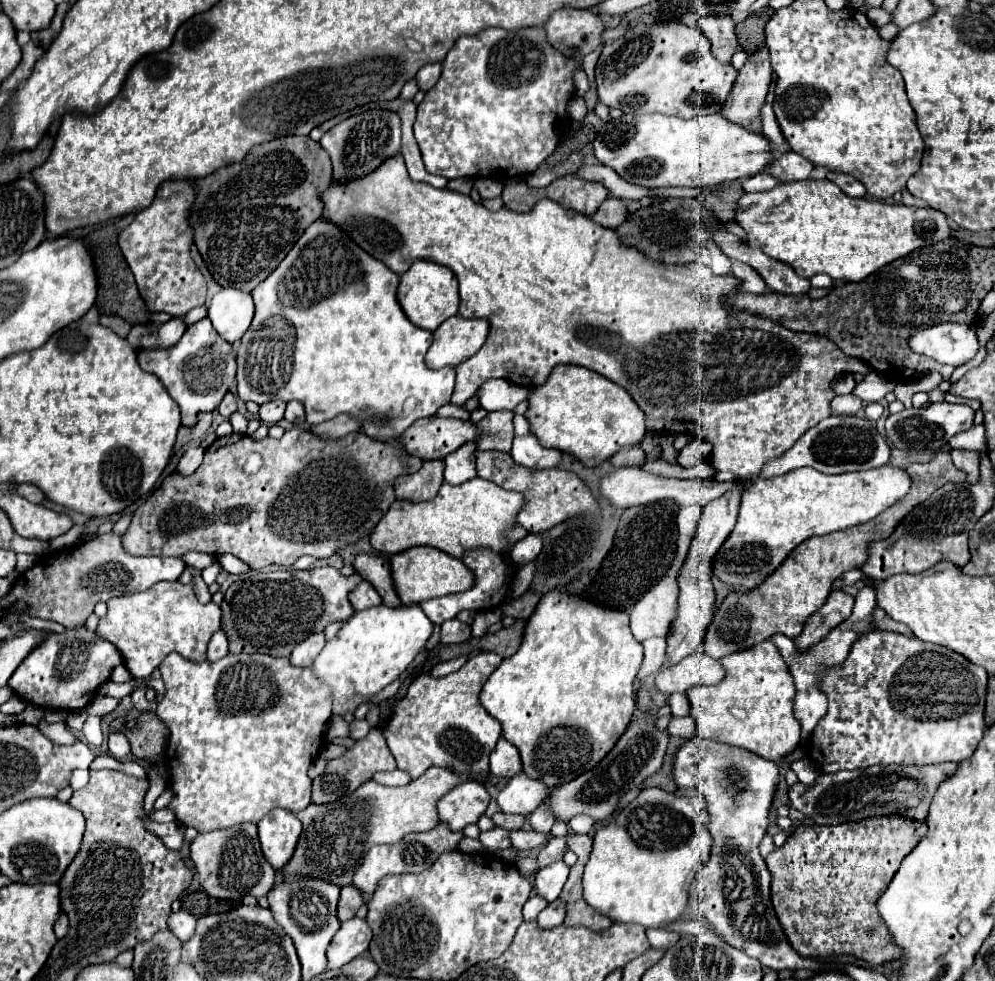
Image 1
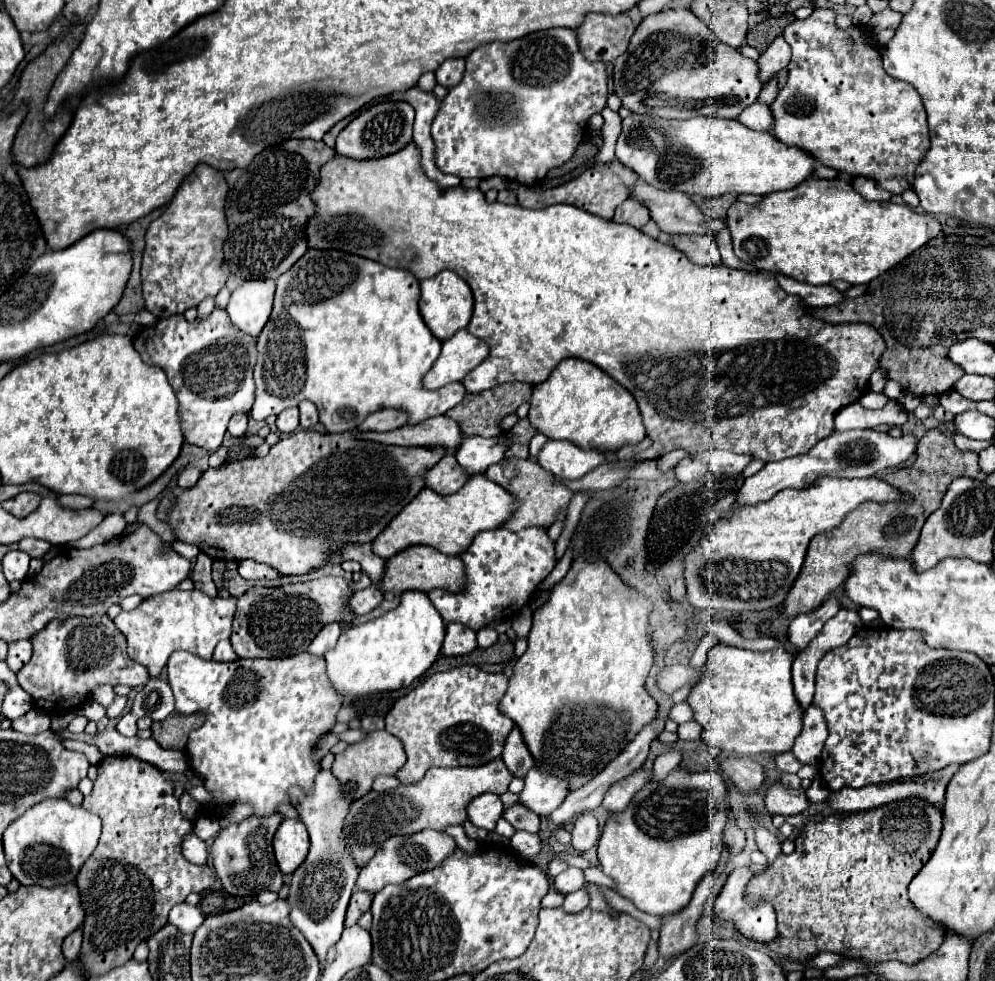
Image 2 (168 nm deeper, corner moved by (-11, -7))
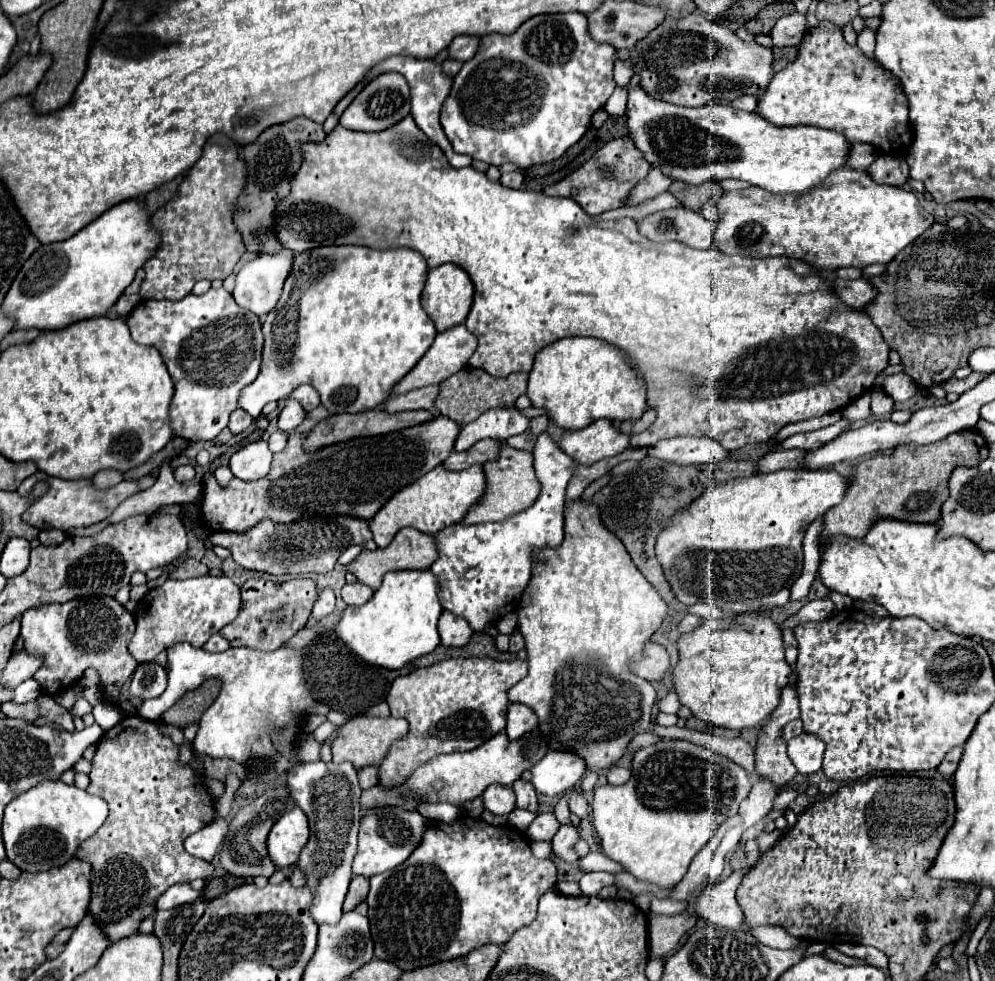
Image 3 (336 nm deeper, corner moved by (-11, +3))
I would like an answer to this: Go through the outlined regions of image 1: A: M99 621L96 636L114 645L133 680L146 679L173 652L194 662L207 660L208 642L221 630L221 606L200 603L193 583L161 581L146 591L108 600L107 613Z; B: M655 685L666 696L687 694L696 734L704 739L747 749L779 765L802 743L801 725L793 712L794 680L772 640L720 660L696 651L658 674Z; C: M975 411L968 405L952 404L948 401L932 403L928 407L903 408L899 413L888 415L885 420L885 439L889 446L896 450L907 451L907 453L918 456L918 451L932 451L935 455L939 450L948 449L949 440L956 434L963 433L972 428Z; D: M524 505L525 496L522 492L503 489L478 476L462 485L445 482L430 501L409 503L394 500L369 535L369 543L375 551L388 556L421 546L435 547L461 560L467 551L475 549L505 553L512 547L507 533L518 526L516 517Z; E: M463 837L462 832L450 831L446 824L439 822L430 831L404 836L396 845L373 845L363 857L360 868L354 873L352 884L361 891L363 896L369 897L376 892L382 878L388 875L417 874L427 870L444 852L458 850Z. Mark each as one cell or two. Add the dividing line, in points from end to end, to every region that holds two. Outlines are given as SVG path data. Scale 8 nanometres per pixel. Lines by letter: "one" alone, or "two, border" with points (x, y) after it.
A: one
B: two, border (719, 660), (725, 671), (723, 678), (715, 684), (696, 684), (687, 693)
C: one
D: one
E: one

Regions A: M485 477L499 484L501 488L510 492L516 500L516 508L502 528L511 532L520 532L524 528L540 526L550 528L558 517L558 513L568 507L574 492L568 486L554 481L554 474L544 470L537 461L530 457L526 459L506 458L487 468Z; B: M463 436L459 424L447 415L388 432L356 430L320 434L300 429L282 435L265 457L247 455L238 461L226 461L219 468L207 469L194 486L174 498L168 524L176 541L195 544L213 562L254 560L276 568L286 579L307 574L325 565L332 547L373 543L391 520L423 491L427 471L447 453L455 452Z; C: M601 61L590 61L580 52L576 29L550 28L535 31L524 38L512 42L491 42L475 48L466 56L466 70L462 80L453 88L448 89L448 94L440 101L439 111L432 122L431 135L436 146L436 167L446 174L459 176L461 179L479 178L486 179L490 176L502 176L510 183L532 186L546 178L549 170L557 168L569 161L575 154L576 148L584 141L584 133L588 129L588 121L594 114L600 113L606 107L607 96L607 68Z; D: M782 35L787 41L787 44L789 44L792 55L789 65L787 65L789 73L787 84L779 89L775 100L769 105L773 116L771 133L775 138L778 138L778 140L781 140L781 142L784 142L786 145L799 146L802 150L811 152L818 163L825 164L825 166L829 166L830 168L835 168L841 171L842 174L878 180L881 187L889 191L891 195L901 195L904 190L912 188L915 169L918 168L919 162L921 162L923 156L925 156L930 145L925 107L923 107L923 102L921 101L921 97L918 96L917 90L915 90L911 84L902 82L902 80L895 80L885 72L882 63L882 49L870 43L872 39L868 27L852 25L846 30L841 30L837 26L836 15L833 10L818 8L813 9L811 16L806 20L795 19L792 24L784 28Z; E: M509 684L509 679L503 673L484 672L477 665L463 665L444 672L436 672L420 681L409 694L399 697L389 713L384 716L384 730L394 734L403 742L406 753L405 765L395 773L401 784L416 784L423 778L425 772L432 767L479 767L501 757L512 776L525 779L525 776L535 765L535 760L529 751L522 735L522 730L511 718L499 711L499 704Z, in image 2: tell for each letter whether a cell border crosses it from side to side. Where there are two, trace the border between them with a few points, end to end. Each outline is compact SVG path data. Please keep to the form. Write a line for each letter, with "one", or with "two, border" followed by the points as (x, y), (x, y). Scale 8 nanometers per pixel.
A: one
B: two, border (354, 432), (359, 439), (394, 445), (441, 446), (448, 452)
C: one
D: one
E: two, border (516, 725), (504, 740), (501, 756)

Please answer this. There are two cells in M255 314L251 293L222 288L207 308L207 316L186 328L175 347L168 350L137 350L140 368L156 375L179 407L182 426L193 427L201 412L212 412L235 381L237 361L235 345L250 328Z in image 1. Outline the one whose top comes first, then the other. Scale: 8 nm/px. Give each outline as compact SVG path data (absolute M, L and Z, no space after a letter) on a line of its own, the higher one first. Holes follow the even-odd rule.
M222 288L207 308L214 330L230 344L236 345L250 328L255 314L251 293L236 288Z
M205 316L186 328L175 347L168 350L137 350L140 368L156 375L179 407L182 426L193 427L201 412L212 412L235 381L235 345L224 341Z

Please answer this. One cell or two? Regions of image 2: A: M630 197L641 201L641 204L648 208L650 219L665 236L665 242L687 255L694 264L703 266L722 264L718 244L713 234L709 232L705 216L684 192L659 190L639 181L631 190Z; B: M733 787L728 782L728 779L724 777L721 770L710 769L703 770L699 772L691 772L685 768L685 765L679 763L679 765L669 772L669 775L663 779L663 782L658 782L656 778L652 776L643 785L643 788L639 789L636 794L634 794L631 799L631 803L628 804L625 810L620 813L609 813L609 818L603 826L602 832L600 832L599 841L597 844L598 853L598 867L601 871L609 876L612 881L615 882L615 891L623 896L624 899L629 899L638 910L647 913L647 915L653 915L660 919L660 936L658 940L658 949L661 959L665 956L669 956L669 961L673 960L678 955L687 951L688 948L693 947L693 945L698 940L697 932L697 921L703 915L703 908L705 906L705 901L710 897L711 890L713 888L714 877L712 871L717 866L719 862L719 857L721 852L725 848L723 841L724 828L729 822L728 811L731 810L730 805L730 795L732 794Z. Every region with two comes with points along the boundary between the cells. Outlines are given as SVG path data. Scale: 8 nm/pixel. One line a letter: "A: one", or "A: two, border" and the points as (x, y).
A: two, border (710, 233), (677, 233), (665, 236)
B: two, border (711, 871), (697, 883), (693, 890), (693, 895), (684, 907), (673, 914), (659, 918)

